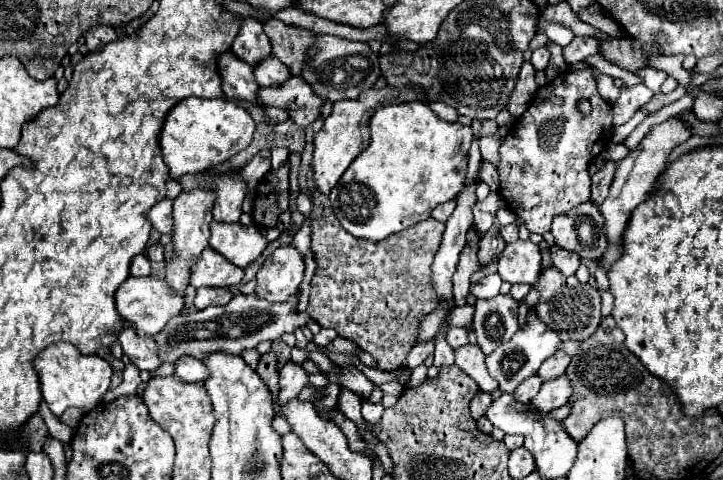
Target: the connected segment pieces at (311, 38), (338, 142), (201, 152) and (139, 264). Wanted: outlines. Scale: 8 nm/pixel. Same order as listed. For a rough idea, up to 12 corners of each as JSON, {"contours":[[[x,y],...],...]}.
{"contours":[[[269,19],[271,55],[299,77],[317,33]],[[423,87],[367,89],[337,101],[315,135],[313,169],[329,193],[369,145],[369,119],[391,103],[425,101]],[[189,97],[161,131],[175,179],[247,149],[255,121],[227,99]],[[137,255],[131,263],[133,277],[151,275],[151,263],[145,255]]]}

